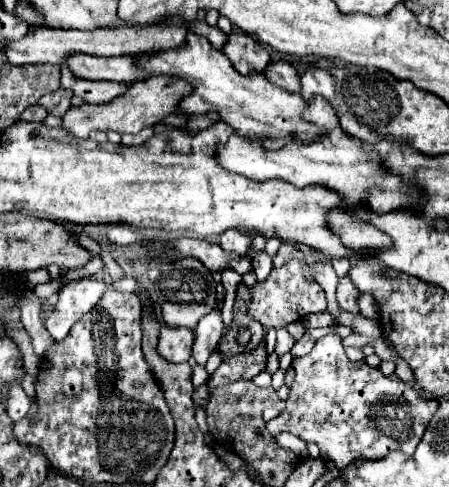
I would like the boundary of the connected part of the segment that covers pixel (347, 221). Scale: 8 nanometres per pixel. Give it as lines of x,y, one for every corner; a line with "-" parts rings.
340,209
328,211
328,223
334,233
340,235
342,243
354,249
384,249
390,247
390,237
376,231
372,225
354,219
350,213

